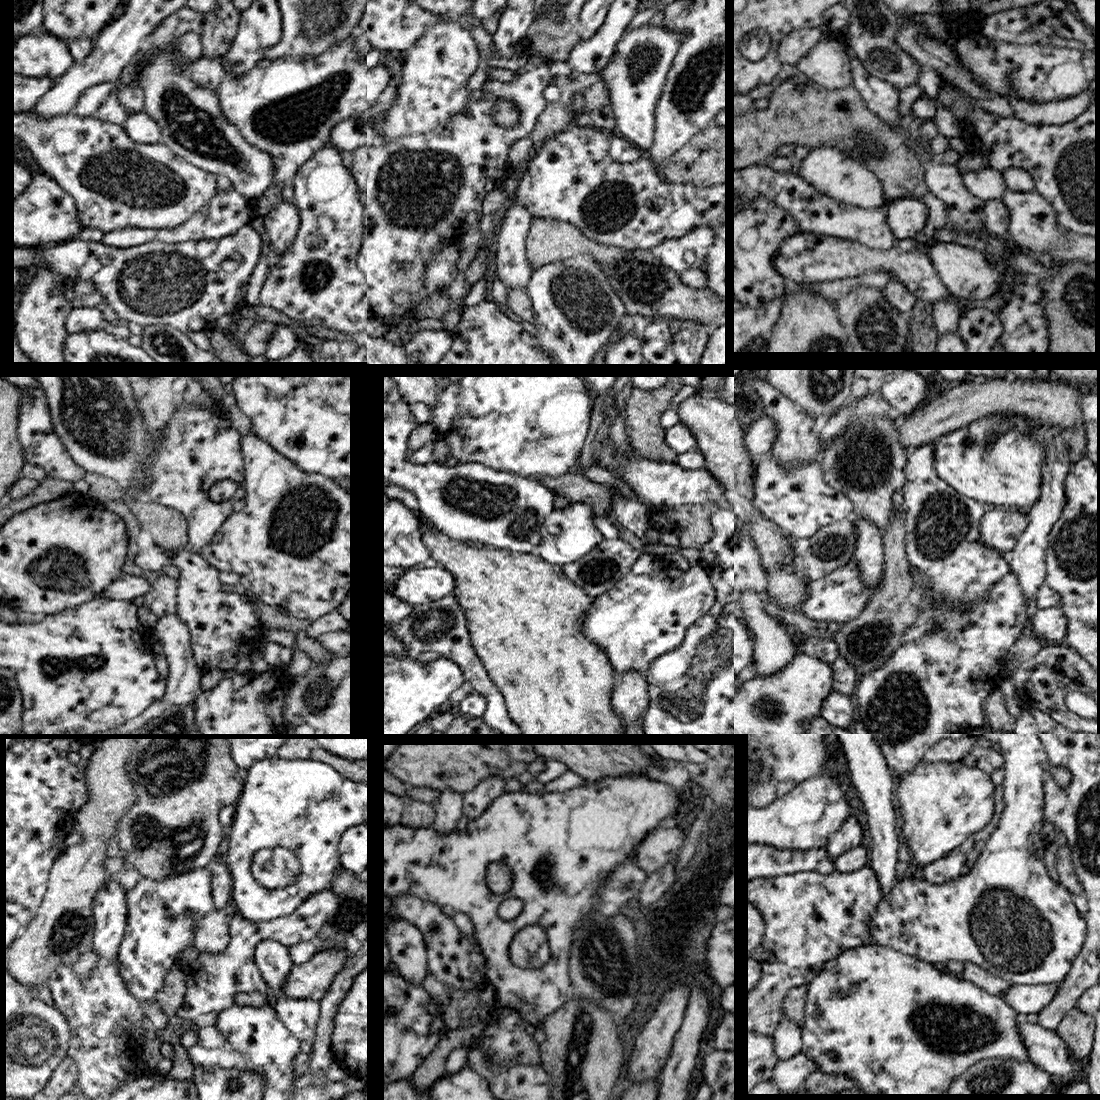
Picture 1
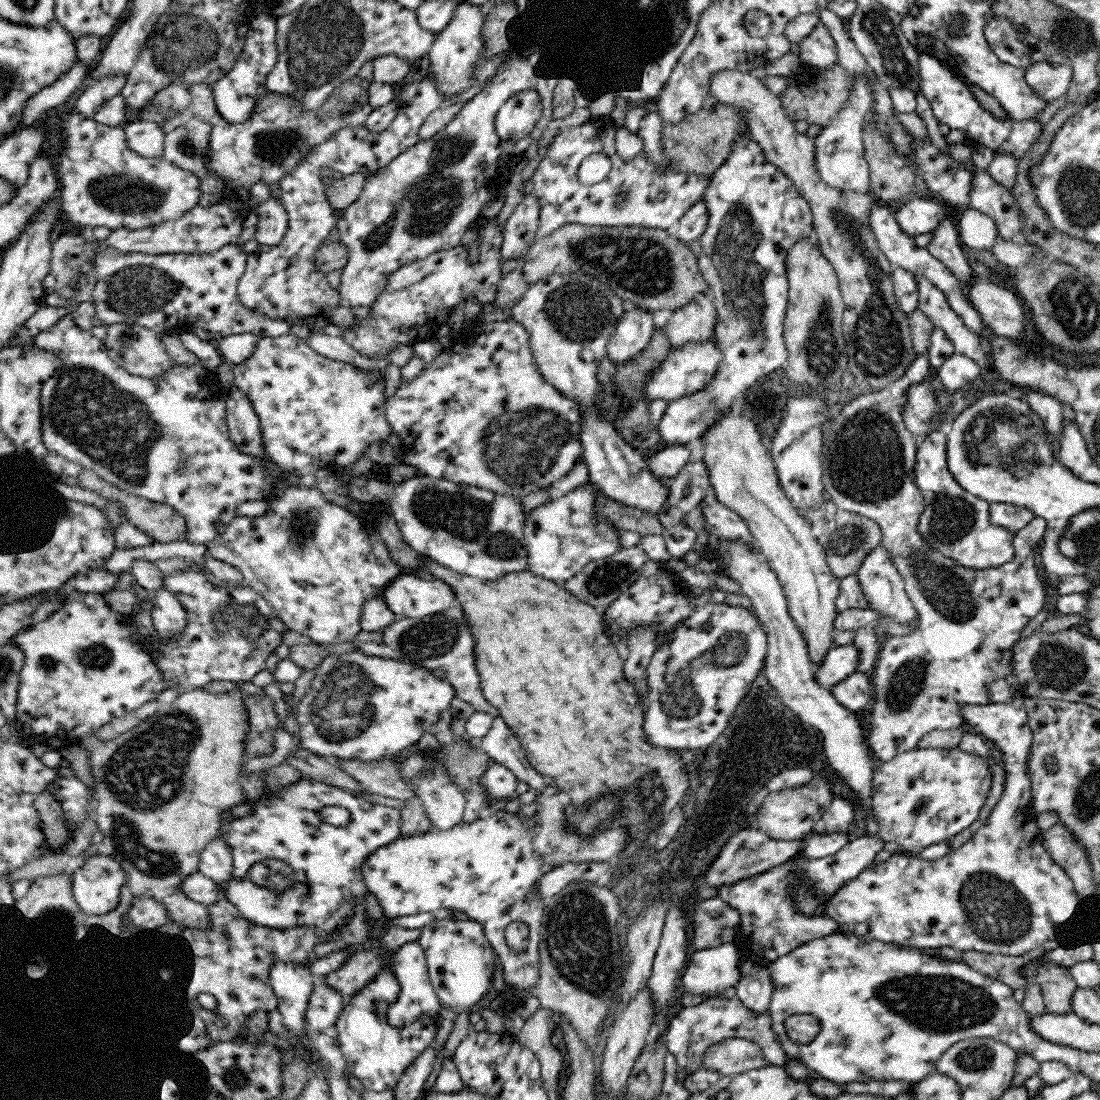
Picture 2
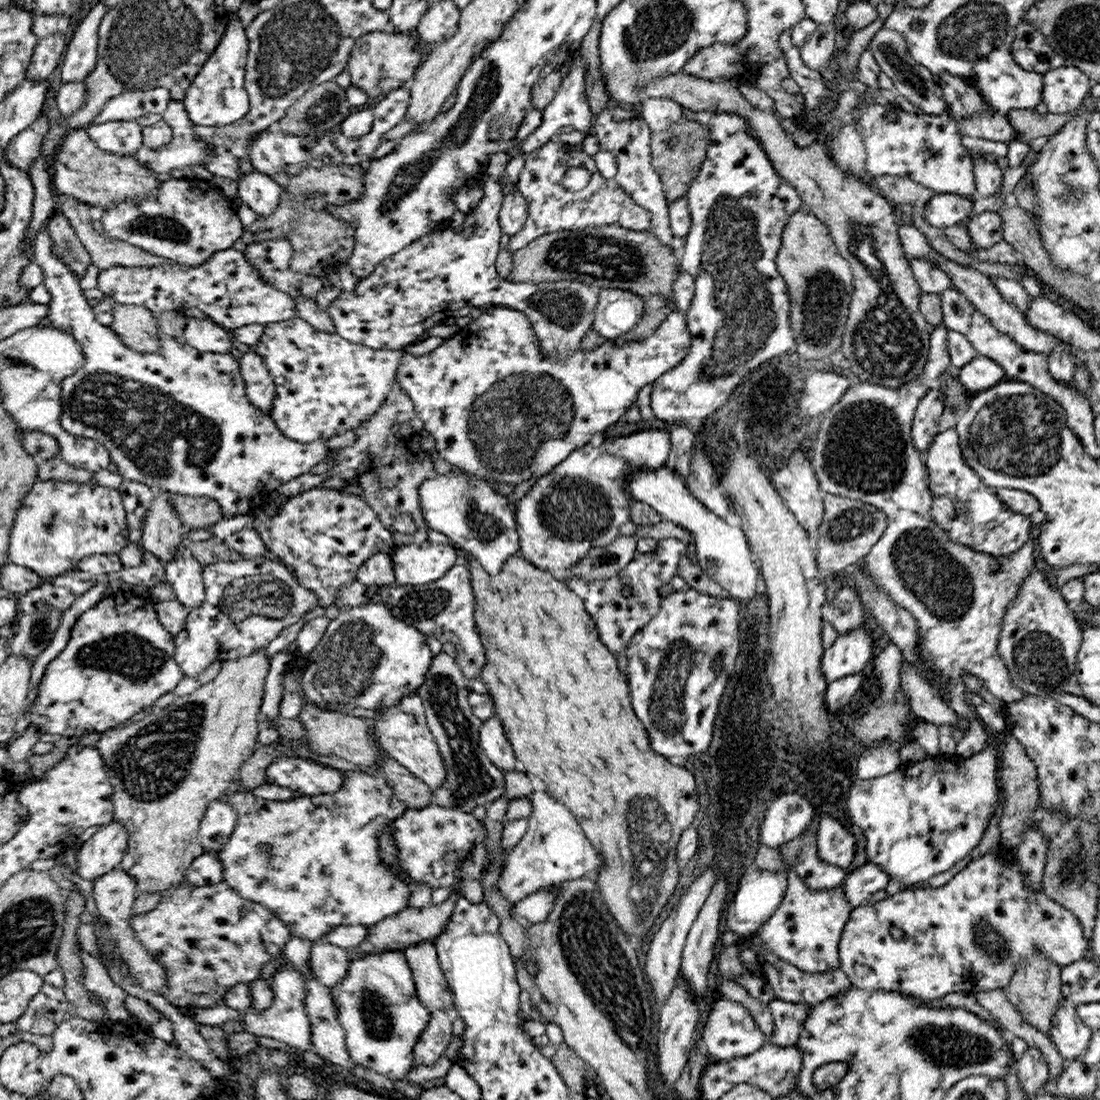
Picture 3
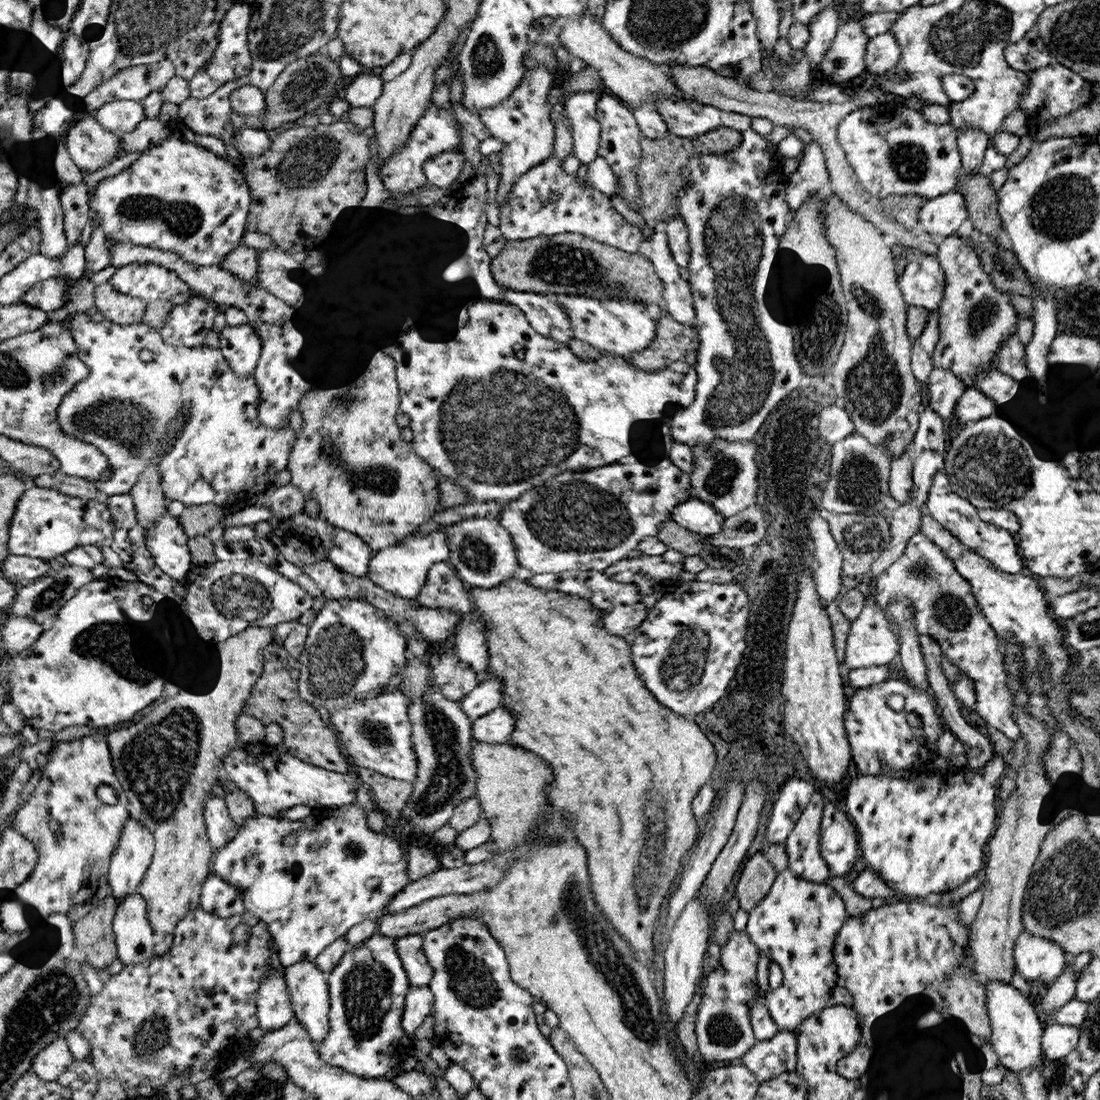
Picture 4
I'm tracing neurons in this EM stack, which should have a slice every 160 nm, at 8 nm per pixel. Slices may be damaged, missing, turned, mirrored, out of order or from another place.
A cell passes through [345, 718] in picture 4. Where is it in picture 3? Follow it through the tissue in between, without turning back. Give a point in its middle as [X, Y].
[404, 733]

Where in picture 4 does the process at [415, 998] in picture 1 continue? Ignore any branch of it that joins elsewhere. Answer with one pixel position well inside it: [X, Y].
[369, 986]

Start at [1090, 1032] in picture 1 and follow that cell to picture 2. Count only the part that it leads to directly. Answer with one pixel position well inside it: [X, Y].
[1055, 980]

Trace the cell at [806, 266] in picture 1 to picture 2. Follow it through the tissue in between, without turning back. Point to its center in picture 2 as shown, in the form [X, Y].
[931, 300]

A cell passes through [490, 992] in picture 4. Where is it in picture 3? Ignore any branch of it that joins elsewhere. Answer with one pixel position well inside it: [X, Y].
[507, 1064]

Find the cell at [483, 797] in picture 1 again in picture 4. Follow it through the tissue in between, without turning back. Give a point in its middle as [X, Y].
[493, 729]

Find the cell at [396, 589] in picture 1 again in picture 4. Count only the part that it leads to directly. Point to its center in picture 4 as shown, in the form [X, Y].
[402, 571]

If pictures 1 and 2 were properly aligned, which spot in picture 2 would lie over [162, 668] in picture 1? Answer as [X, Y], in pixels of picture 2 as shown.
[165, 669]

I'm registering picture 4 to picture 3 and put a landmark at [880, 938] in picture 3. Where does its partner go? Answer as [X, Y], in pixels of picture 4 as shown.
[862, 946]

